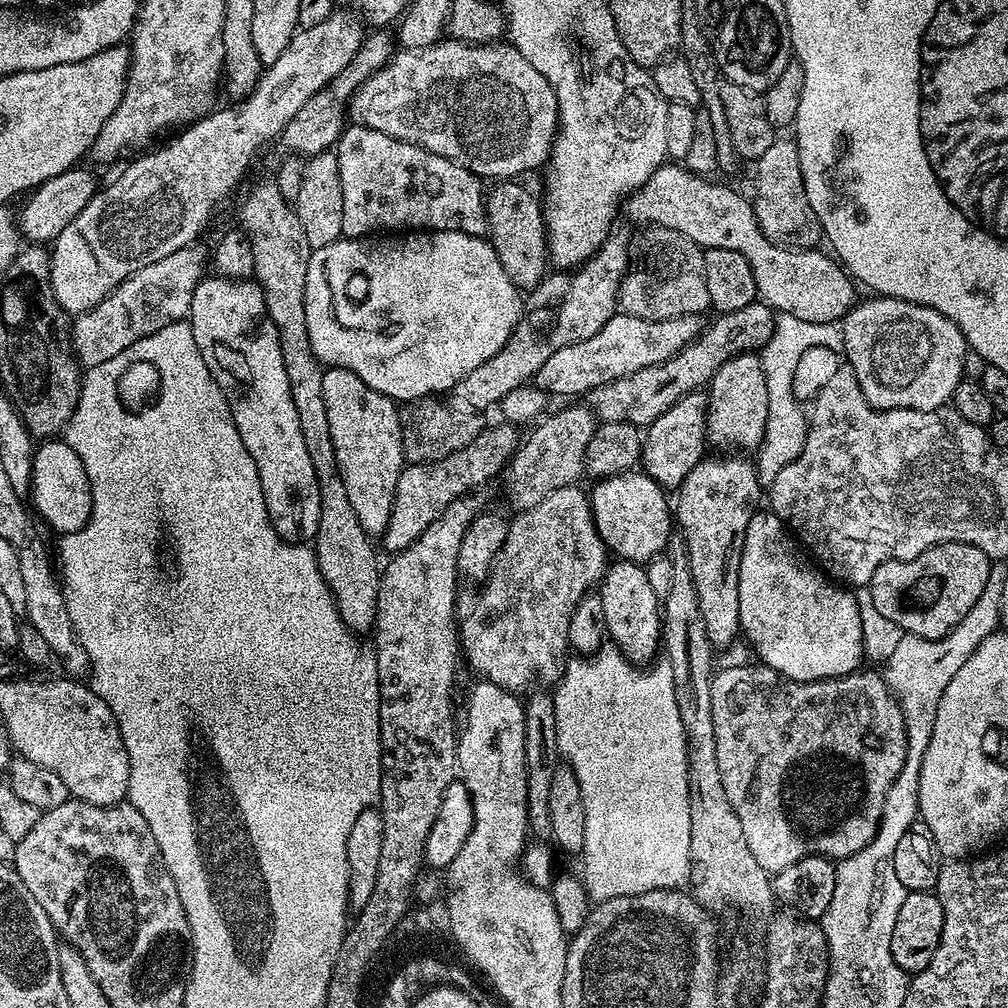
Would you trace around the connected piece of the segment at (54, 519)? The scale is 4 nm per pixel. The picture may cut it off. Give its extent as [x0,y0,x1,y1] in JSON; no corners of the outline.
[30,438,92,534]

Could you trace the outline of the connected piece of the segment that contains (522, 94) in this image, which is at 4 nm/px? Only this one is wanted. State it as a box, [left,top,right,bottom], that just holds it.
[346,38,558,178]

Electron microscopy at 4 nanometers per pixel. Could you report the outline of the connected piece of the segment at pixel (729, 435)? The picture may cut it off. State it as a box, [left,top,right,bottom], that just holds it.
[708,352,768,450]

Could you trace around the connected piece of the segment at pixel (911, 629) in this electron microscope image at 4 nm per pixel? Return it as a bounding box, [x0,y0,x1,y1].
[870,542,994,640]

